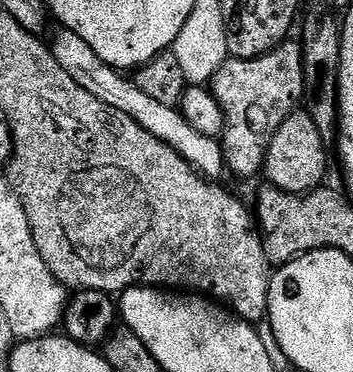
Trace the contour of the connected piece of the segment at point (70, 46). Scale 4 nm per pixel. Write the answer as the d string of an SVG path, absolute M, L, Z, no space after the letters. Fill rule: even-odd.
M61 28L59 32L50 43L52 54L54 59L58 59L58 67L62 67L62 71L66 71L66 75L70 75L70 79L74 79L78 87L90 91L90 95L106 103L106 107L114 107L114 111L122 111L122 115L130 115L130 119L134 119L138 127L150 131L154 139L162 139L162 143L174 147L174 151L178 151L184 159L189 161L201 177L220 179L220 176L225 176L224 147L217 138L198 135L198 131L194 131L194 127L186 123L186 119L180 114L177 106L158 103L151 95L145 95L142 87L138 87L131 76L125 75L113 65L108 65L102 59L98 59L90 43L86 43L84 39L66 28Z

